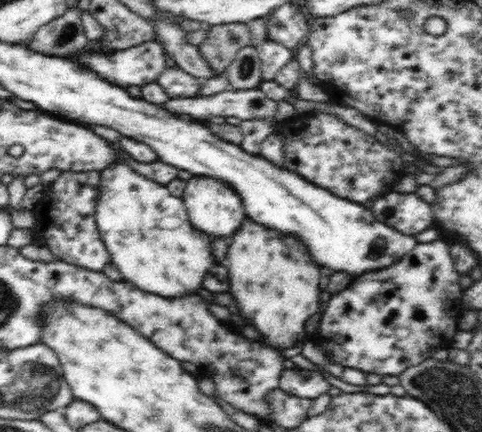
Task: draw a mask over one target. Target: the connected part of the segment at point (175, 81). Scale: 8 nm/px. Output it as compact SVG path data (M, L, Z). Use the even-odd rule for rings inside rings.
M179 67L164 68L164 72L161 72L157 83L165 89L170 99L198 97L197 93L203 86L201 80L191 76Z

